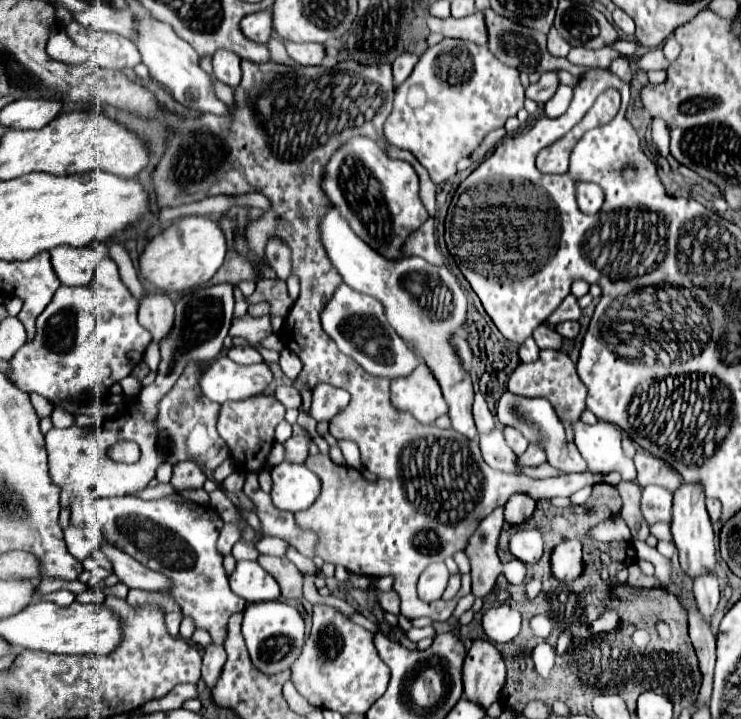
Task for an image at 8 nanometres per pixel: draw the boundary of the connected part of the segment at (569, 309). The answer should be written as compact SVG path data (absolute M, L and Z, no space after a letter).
M570 293L562 303L560 303L560 307L548 317L548 321L546 323L550 323L550 325L556 325L556 323L560 323L560 321L576 321L578 317L580 317L580 313L582 313L582 309L578 307L578 303L576 303L576 297Z

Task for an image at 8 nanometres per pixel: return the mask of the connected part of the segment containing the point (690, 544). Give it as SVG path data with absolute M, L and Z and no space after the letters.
M682 483L674 491L674 513L672 513L672 537L674 545L680 553L680 567L686 575L692 579L698 577L704 571L712 571L716 565L716 543L714 543L714 531L712 523L704 505L706 493L700 483Z

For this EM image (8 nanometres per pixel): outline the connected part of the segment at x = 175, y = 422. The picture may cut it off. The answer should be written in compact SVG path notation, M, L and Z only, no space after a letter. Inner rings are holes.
M190 363L184 369L182 377L166 393L166 397L162 397L162 401L158 403L158 413L152 421L148 421L140 413L138 403L132 401L120 411L118 417L100 421L92 427L84 427L84 429L82 427L66 427L66 429L52 427L46 433L48 466L52 481L60 489L80 499L98 499L98 497L136 495L156 477L156 469L162 463L176 465L180 461L194 461L214 471L222 461L226 461L226 457L230 457L230 451L216 431L220 405L208 401L200 393L198 377L200 377L200 365ZM120 439L136 441L140 445L142 455L138 463L124 465L124 463L112 461L106 455L110 445L114 445Z

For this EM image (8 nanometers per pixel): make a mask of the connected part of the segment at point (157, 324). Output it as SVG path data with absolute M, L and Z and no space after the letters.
M148 291L140 299L138 321L150 329L152 339L160 341L172 327L174 321L174 301L168 293L162 291Z

